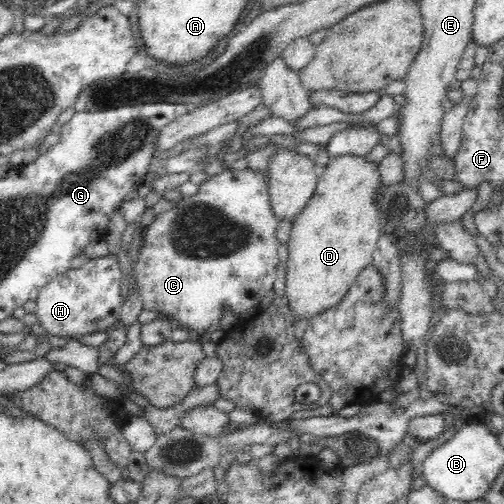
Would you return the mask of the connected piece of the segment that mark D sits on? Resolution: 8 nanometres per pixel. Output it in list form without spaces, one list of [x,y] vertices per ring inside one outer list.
[[[346,154],[346,156],[330,157],[327,165],[319,172],[314,196],[296,216],[287,242],[289,257],[286,263],[285,298],[297,319],[309,320],[322,310],[332,308],[334,304],[340,302],[340,298],[356,282],[360,271],[372,265],[375,246],[386,227],[377,207],[377,195],[380,193],[380,183],[382,183],[378,162],[370,160],[366,155]]]

